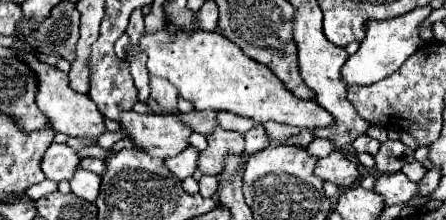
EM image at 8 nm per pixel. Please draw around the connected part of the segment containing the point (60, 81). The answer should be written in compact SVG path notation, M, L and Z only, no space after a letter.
M20 51L18 57L20 57L20 61L24 61L36 73L36 87L38 87L38 91L36 91L36 105L52 121L54 129L58 133L66 133L70 137L78 135L78 137L98 139L98 135L104 131L104 117L96 109L96 103L88 95L72 91L70 85L68 85L68 75L62 73L60 69L38 61L28 51Z

